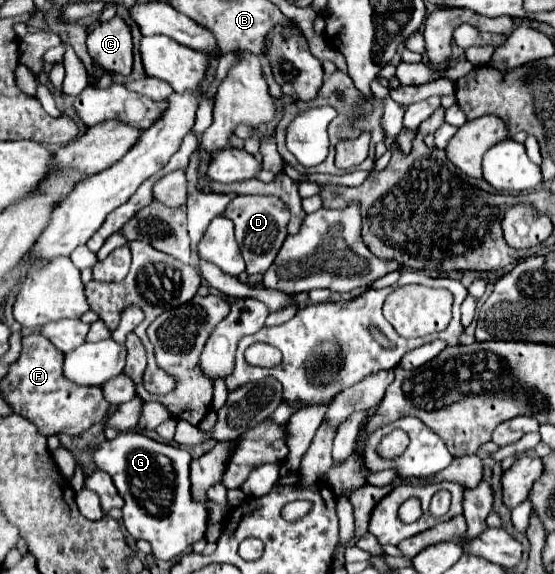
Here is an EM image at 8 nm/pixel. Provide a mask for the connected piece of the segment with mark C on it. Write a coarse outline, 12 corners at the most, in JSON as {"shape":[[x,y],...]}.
{"shape":[[120,16],[90,30],[90,56],[104,70],[128,76],[132,32]]}

